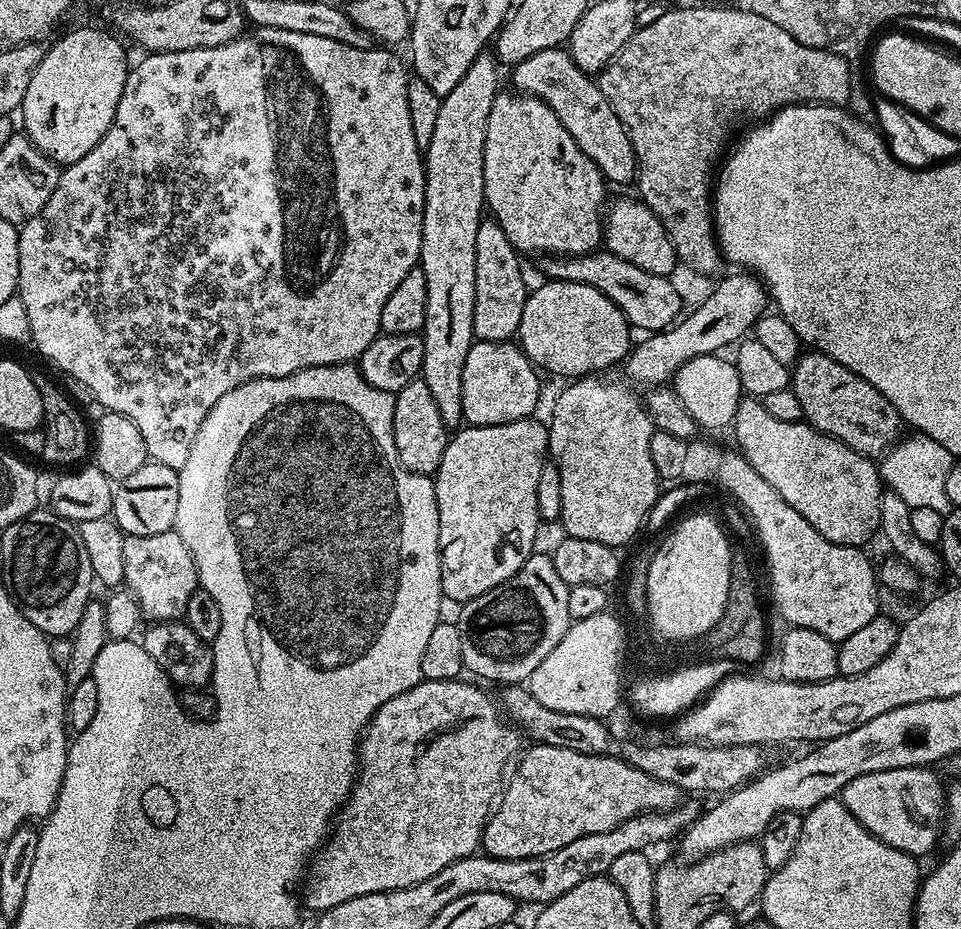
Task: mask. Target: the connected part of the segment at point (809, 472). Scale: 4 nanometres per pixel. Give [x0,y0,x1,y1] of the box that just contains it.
[732,397,884,547]

